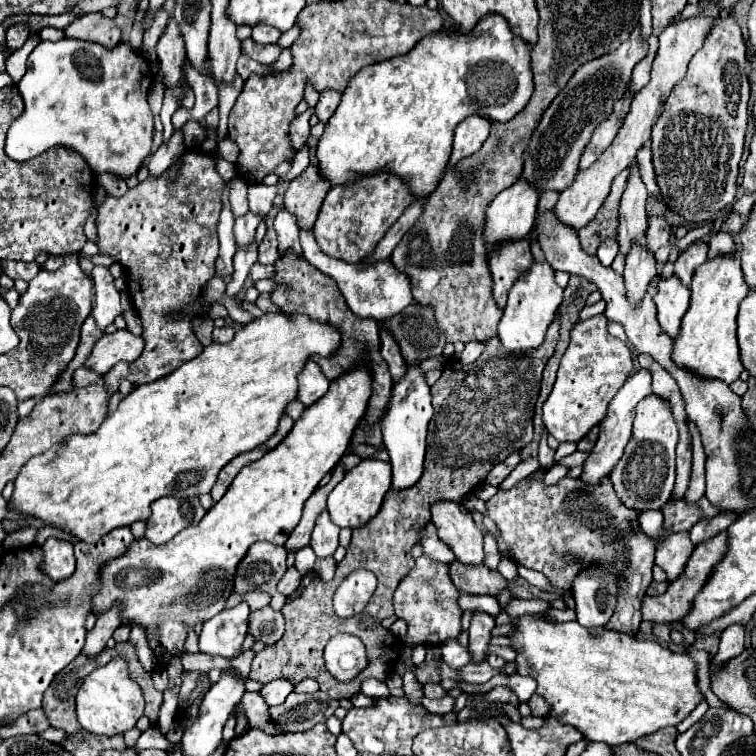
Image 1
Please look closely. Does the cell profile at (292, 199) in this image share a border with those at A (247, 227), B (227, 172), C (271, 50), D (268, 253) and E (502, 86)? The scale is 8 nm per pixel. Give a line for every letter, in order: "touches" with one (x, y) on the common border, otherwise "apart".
A: apart
B: apart
C: apart
D: apart
E: touches (323, 176)

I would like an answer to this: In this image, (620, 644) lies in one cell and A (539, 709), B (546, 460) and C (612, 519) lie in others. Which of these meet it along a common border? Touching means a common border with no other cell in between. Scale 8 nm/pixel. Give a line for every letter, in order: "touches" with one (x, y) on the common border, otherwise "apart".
A: touches (545, 701)
B: apart
C: touches (620, 631)

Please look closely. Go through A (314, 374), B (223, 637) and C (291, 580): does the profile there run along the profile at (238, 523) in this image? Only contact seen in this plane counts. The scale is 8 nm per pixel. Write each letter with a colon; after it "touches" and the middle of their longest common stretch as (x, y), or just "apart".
A: touches (320, 397)
B: touches (213, 616)
C: apart

